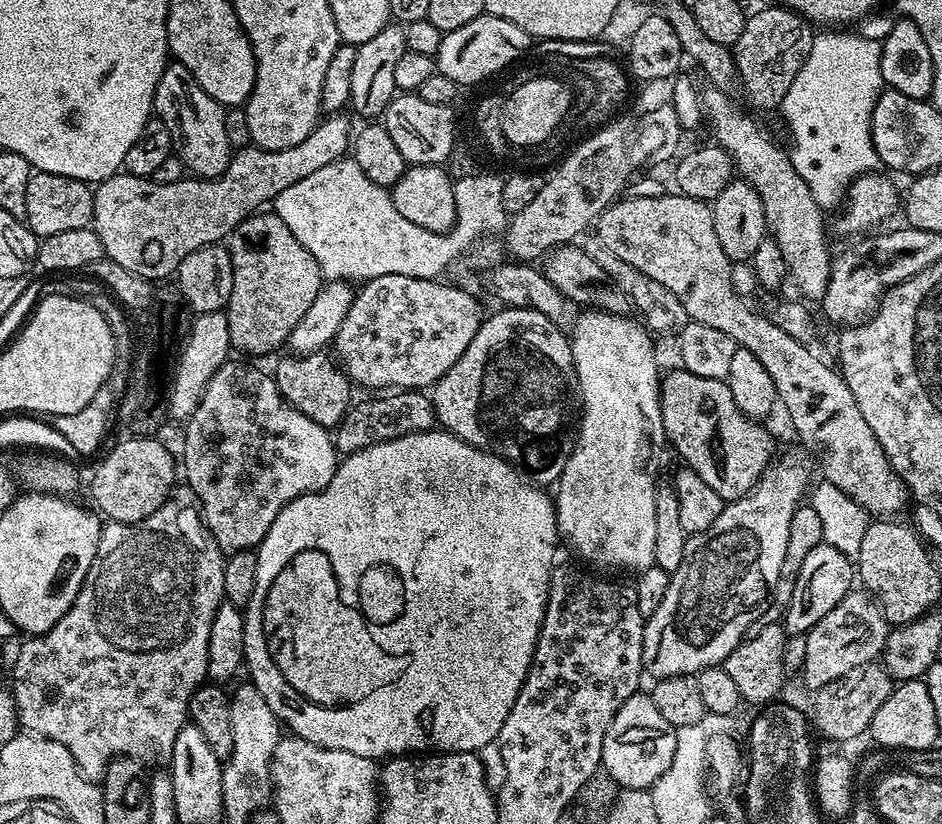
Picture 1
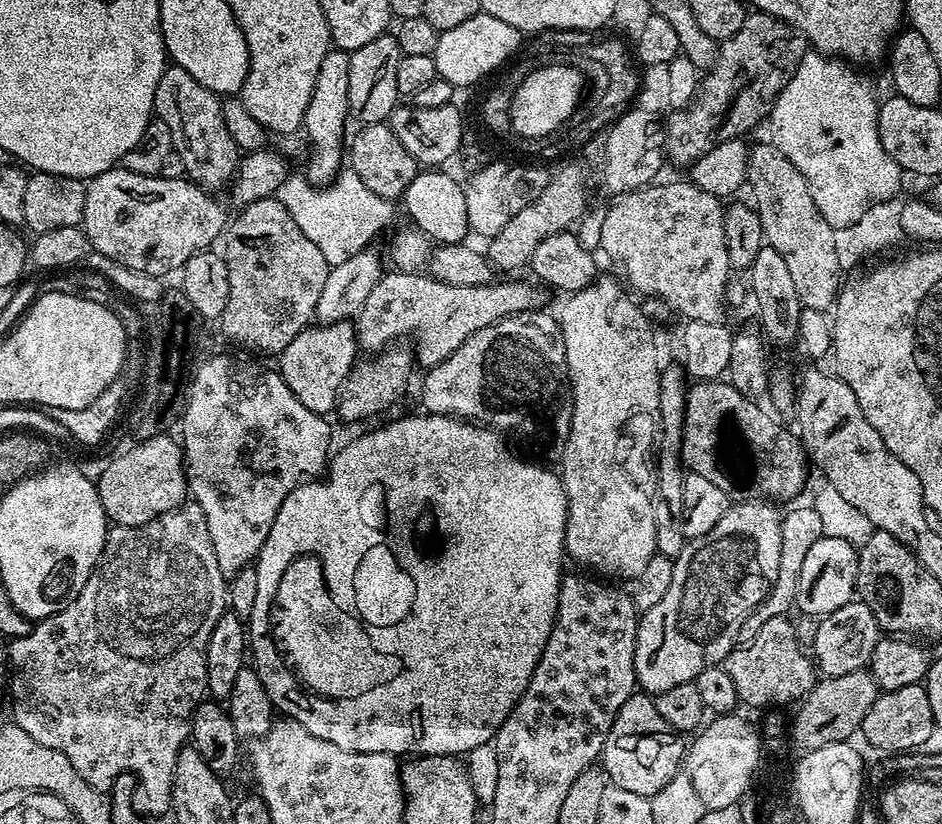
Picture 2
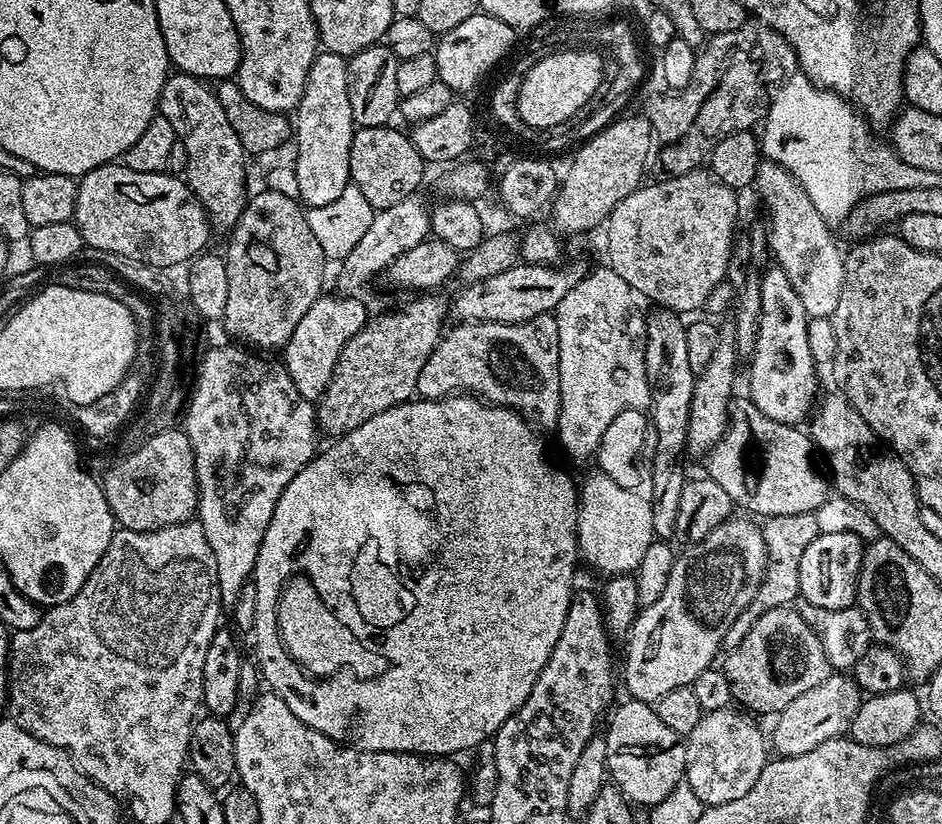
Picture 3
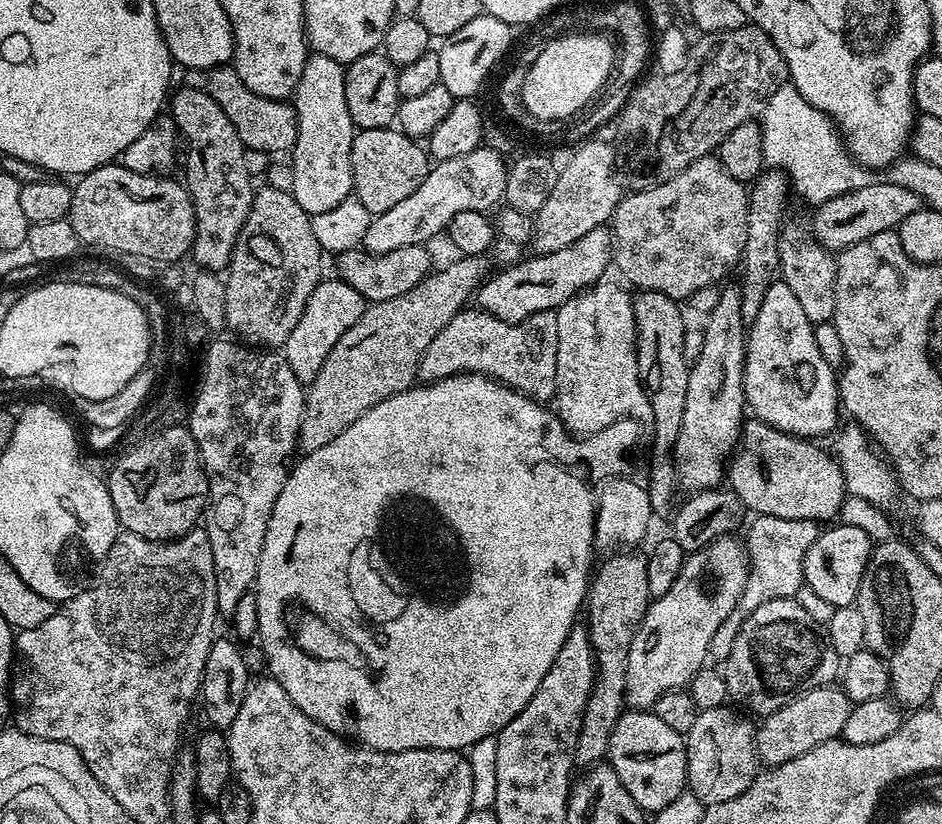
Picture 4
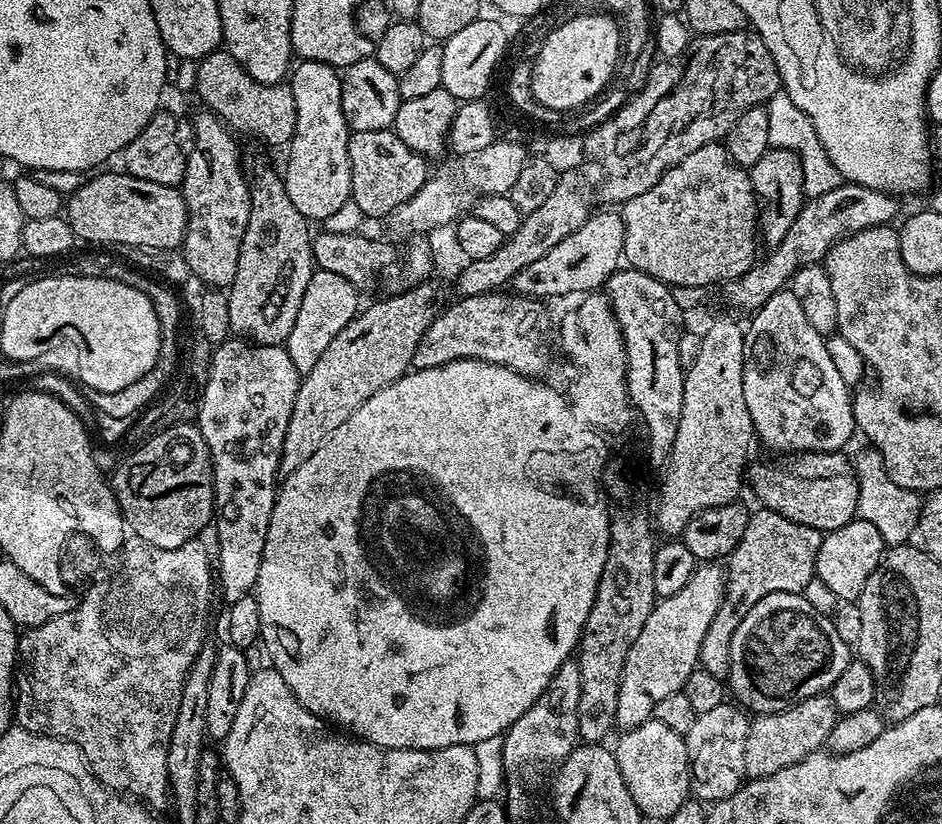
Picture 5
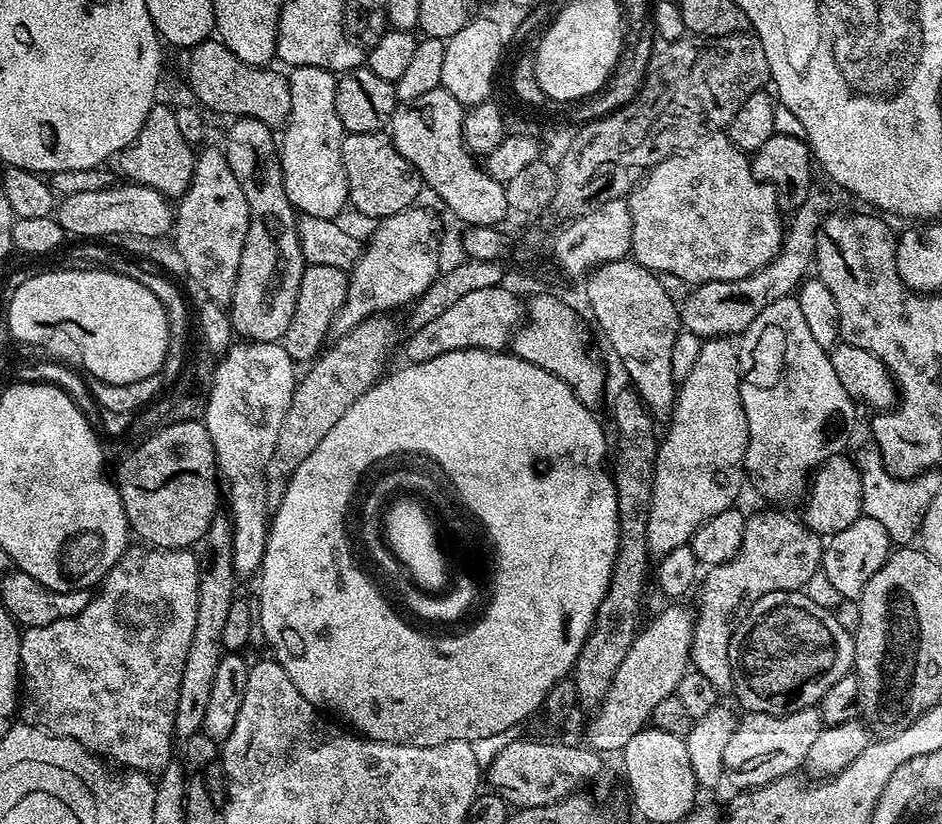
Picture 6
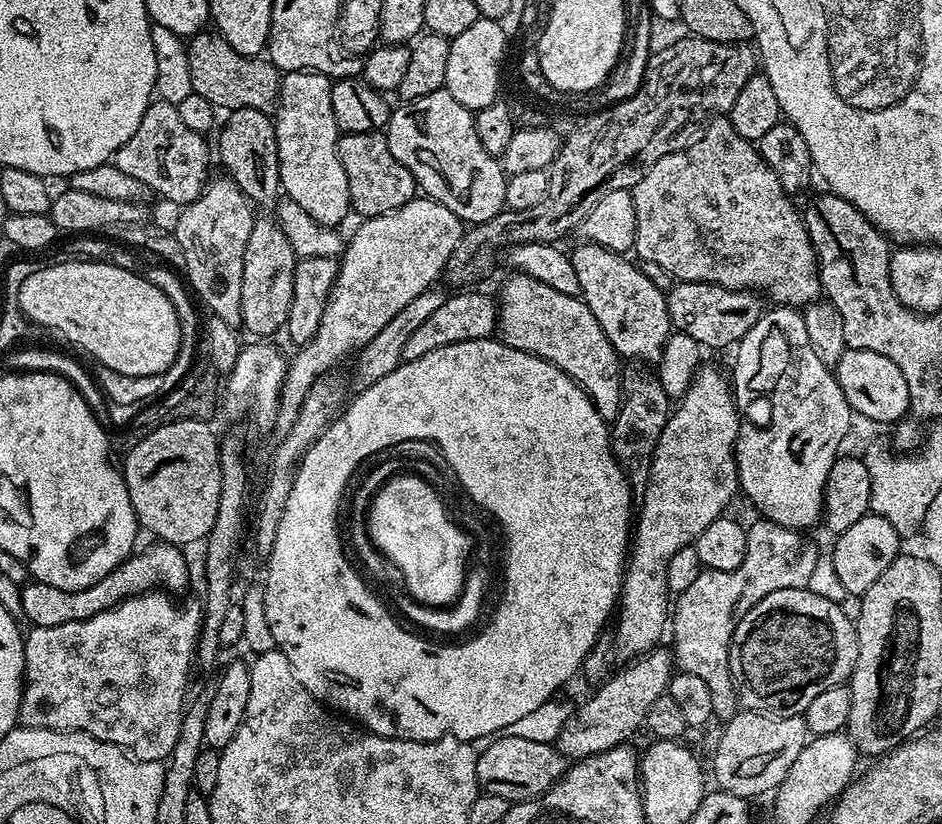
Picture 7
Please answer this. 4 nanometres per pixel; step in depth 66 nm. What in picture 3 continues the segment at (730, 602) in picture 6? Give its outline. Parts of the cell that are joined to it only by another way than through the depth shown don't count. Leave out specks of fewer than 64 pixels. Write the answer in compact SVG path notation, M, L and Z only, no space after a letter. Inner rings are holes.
M815 512L769 516L763 530L764 541L768 543L768 566L764 570L764 581L758 586L750 606L746 606L746 610L742 610L738 618L734 618L730 630L726 630L722 645L725 653L733 652L735 648L742 646L742 638L750 634L750 626L754 626L754 622L758 622L758 618L762 618L766 610L791 605L799 597L798 566L802 566L802 553L806 551L806 546L810 546L810 542L814 542L814 538L820 535Z

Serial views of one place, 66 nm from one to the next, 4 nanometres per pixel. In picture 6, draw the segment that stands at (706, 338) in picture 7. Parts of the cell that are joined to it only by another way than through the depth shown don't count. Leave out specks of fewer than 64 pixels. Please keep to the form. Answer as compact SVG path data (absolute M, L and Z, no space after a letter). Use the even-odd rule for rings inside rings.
M814 190L806 198L804 205L797 212L791 213L780 252L765 268L759 268L746 278L715 280L695 285L689 296L679 305L683 331L693 332L701 338L736 338L746 331L766 306L784 297L791 297L813 267L816 258L816 236L820 232L821 220L826 214L841 207L841 193L836 192Z

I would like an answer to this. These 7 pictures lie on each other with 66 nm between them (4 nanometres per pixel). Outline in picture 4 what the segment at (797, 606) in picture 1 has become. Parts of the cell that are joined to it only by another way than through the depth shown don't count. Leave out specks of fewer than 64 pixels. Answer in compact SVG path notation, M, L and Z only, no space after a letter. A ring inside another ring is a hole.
M836 522L825 527L814 546L806 550L805 585L823 600L832 603L836 609L853 607L856 597L860 594L864 572L869 568L868 560L872 557L873 547L874 541L866 534L866 530L858 530L858 526Z

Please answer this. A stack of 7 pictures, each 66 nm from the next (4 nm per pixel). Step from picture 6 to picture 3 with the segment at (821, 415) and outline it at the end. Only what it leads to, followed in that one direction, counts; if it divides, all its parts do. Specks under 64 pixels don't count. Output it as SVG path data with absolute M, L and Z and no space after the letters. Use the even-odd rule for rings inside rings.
M772 266L763 271L762 278L762 314L759 318L758 342L749 363L748 396L774 421L799 425L813 411L818 390L818 363L807 341L809 316L782 268Z

